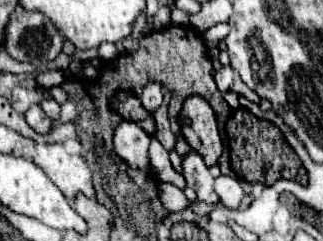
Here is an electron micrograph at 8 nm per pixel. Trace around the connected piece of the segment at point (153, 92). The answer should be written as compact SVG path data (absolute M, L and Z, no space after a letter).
M156 81L148 83L148 85L144 87L144 93L140 95L140 101L142 101L142 105L144 105L148 111L158 109L160 103L162 103L162 85L156 83Z

